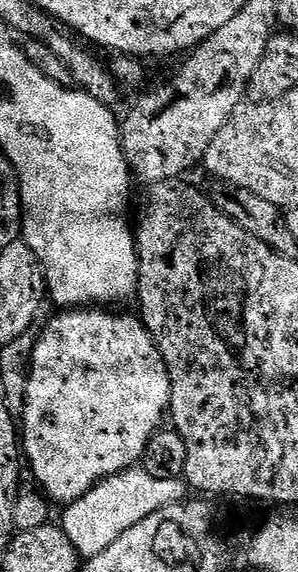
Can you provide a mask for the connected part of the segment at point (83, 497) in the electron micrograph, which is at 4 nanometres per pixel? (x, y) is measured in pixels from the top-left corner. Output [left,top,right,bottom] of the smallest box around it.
[59,473,182,556]

